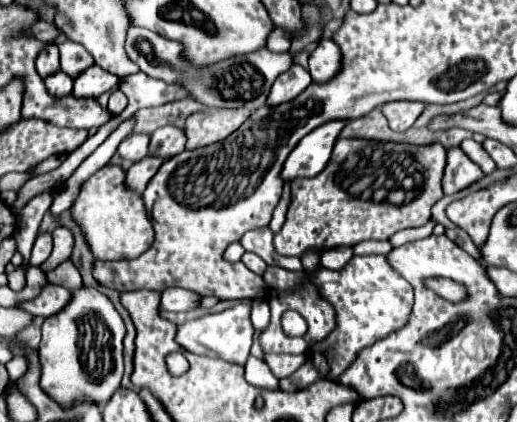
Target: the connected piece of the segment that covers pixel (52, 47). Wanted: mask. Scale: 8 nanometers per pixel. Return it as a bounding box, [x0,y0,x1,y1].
[35,43,59,77]

